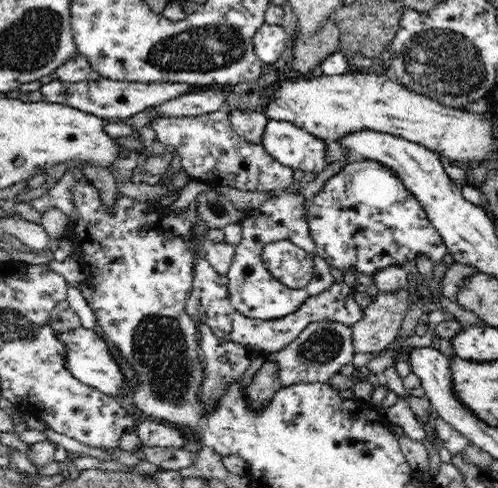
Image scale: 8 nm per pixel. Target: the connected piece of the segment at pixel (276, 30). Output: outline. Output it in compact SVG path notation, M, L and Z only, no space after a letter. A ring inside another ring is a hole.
M262 24L252 38L254 52L262 63L273 65L287 46L288 36L282 25Z

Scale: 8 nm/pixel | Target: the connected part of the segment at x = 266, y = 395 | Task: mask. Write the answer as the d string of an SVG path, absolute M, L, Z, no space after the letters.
M266 358L266 362L256 372L252 382L247 386L248 405L252 411L263 409L270 401L273 394L281 390L277 380L277 367Z

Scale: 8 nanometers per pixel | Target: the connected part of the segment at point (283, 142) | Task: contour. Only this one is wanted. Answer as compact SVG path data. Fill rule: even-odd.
M268 120L262 139L266 153L282 165L308 175L319 175L328 166L325 153L327 142L290 120Z

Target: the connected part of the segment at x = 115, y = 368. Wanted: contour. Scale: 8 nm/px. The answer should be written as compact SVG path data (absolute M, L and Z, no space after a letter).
M82 325L57 335L59 340L62 340L66 344L66 364L76 377L76 380L79 380L82 384L96 388L98 391L104 392L104 394L110 394L111 397L118 396L120 392L128 390L128 384L124 380L120 366L114 362L110 350L108 350L106 339L102 340L93 329L84 328Z

